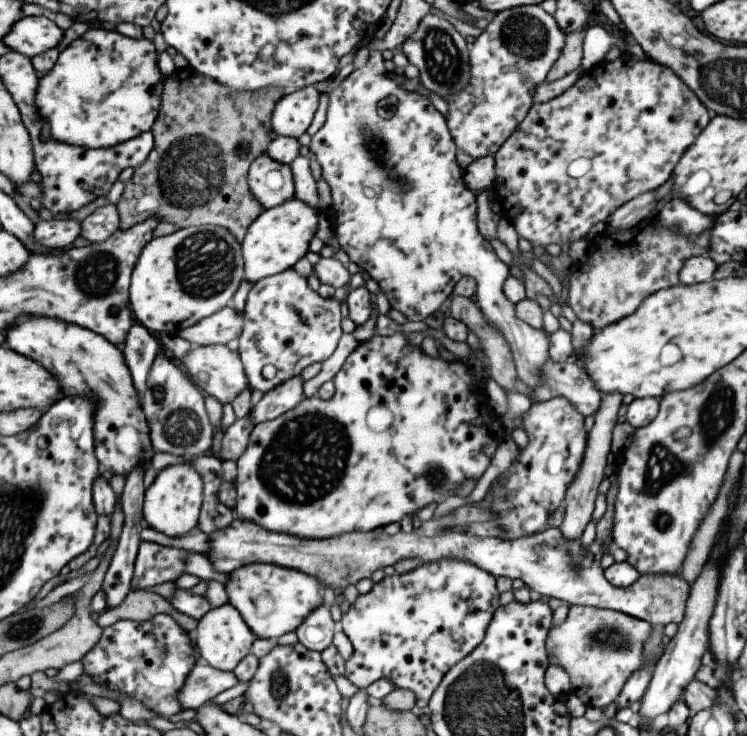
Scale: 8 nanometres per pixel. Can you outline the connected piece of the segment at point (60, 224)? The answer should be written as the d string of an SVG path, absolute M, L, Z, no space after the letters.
M75 219L41 220L34 227L34 242L48 250L66 248L81 236L80 223L81 221Z

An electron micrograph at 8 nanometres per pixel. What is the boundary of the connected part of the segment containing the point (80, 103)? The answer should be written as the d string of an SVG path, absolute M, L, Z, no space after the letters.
M88 29L59 54L54 68L38 79L36 110L50 124L56 140L84 148L112 148L150 131L160 110L164 76L159 69L154 42L146 37L134 40L118 31Z

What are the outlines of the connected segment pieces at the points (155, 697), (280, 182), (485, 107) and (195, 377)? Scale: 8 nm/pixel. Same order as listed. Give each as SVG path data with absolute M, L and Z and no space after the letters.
M156 614L154 618L146 622L118 620L112 626L103 628L98 644L84 655L81 660L83 672L88 674L96 684L108 686L108 690L118 692L118 694L129 694L132 698L140 700L142 706L146 706L148 710L168 720L185 709L178 702L178 692L197 663L193 643L191 633L182 629L169 614Z
M267 154L260 156L250 165L248 186L252 196L264 209L284 204L295 197L291 167L272 160Z
M526 5L506 9L496 13L493 20L470 45L470 82L458 94L452 96L448 103L446 124L454 138L457 148L464 150L472 158L494 156L518 124L526 118L528 110L534 104L532 96L538 84L546 80L554 62L558 60L566 44L566 33L558 28L554 15L545 13L540 5Z
M227 345L193 346L179 364L196 386L200 386L206 394L214 396L223 405L232 404L240 392L250 389L240 355Z

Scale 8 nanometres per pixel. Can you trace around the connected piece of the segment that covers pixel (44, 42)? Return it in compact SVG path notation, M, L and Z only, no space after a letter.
M46 15L27 16L18 20L12 30L2 38L2 42L10 48L30 59L58 46L65 31L59 28Z

